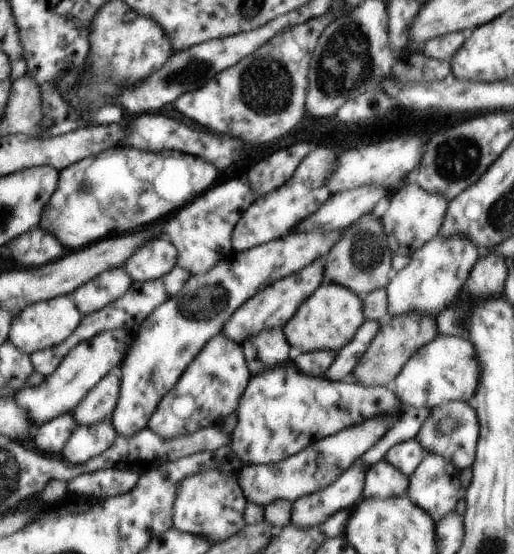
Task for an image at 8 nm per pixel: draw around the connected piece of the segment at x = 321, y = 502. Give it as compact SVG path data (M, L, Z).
M358 460L328 487L292 502L289 523L297 528L319 526L336 512L352 507L362 497L366 471Z

